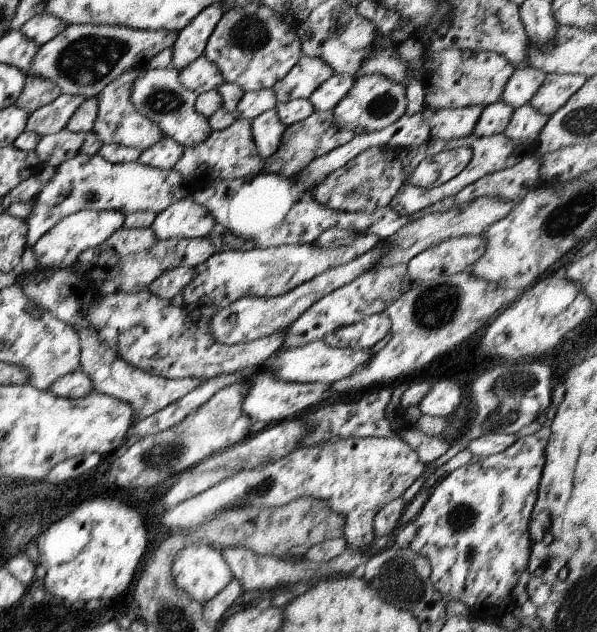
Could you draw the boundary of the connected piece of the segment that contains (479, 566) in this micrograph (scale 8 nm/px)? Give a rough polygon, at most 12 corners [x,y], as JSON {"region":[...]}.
{"region":[[549,428],[439,478],[399,549],[473,615],[515,609]]}

